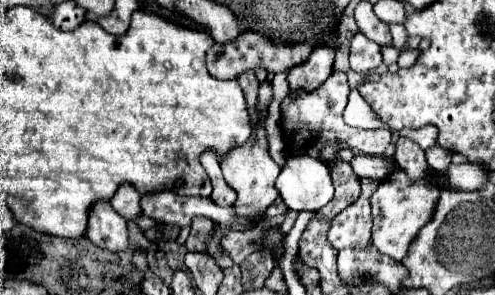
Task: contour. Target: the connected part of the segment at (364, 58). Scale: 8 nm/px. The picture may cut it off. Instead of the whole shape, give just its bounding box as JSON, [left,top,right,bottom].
[350,34,382,72]

